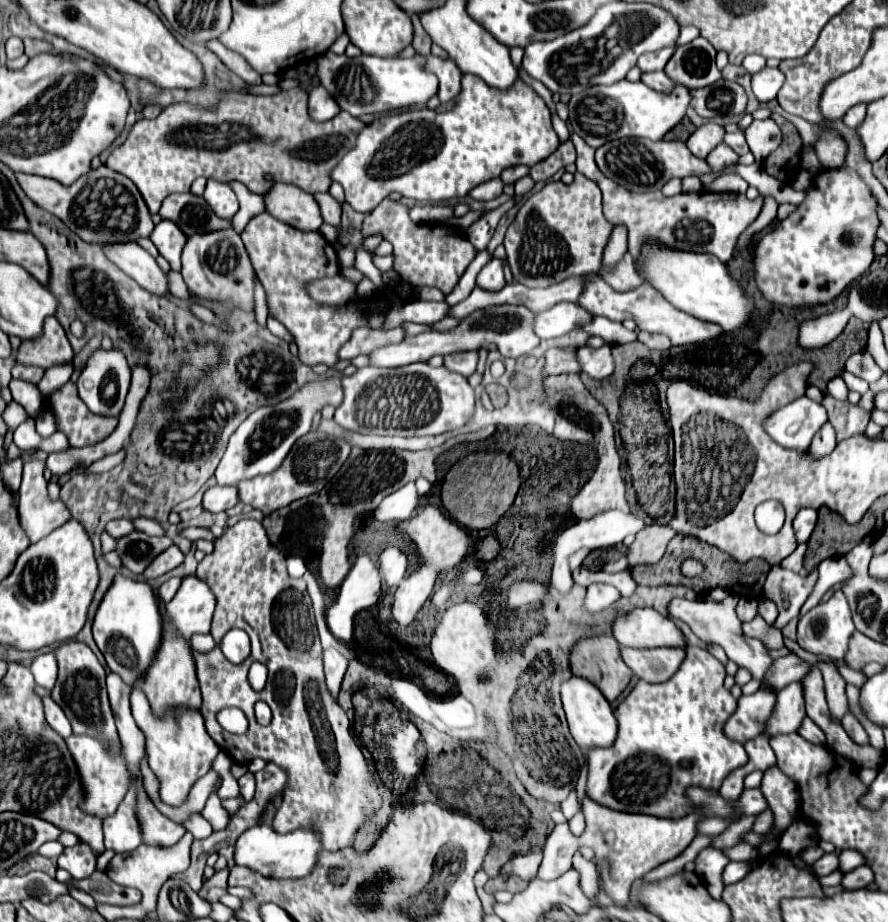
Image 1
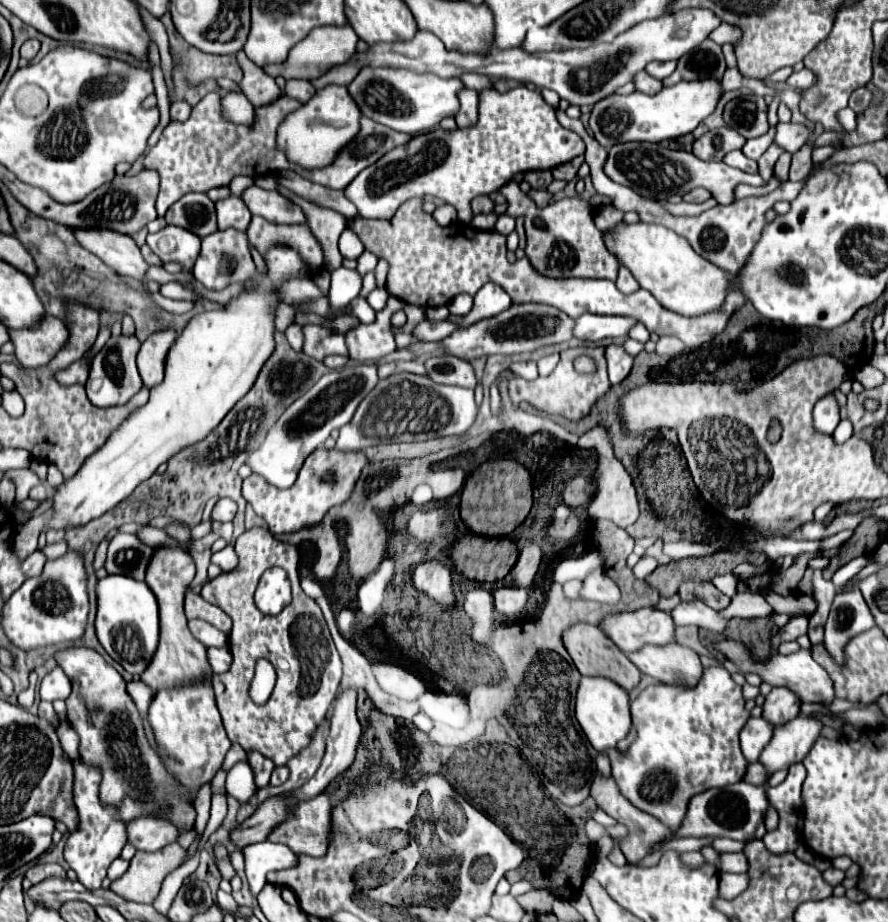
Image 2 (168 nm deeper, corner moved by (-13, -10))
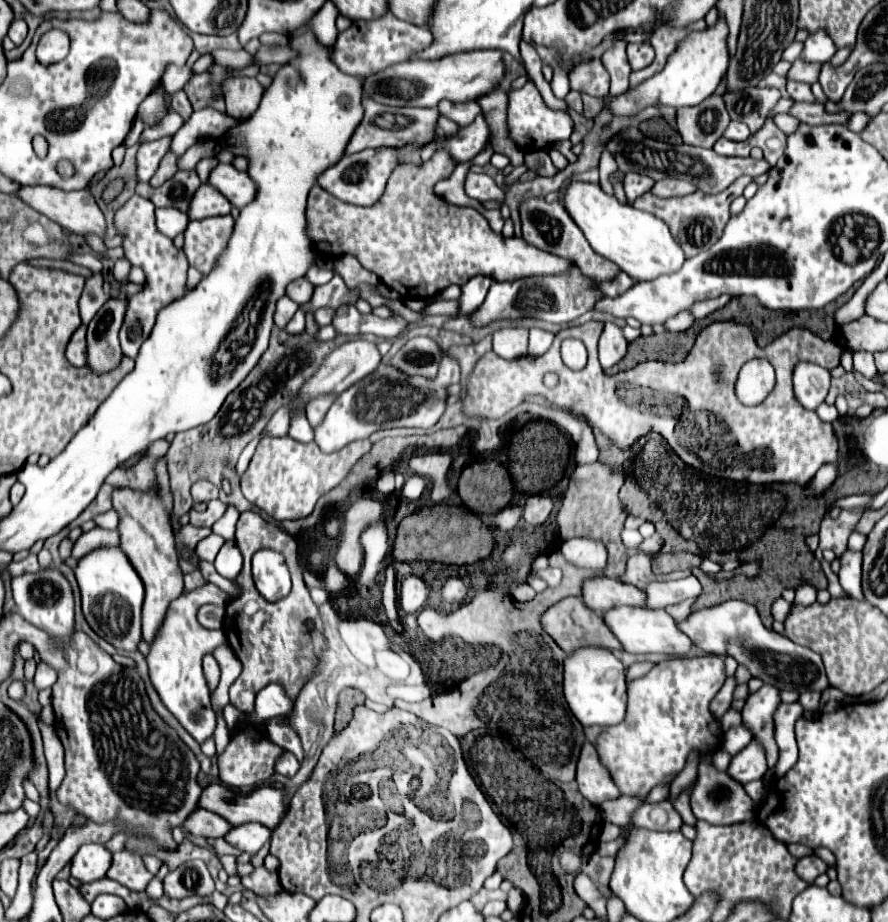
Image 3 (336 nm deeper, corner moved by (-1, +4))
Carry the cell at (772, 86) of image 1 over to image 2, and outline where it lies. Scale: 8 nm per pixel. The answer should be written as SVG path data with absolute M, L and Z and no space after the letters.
M804 67L802 71L798 71L798 73L792 73L792 75L786 79L786 83L788 83L790 87L794 87L794 89L806 89L806 87L810 87L814 81L816 81L816 79L814 79L814 73L808 71L806 67Z

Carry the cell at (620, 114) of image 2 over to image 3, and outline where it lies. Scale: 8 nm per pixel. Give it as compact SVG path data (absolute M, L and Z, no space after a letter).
M720 15L718 21L712 27L706 27L706 31L690 33L682 45L674 53L670 53L664 69L654 75L652 79L640 83L636 89L628 89L628 93L622 93L618 97L608 97L606 103L610 105L614 115L632 115L644 107L650 105L670 105L670 107L690 107L702 103L706 97L710 97L716 87L720 85L726 69L728 69L728 25L726 19Z

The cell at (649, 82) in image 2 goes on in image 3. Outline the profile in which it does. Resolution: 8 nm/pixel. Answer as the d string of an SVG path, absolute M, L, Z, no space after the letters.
M614 41L606 53L602 53L602 65L610 73L612 87L610 95L622 95L628 91L628 75L630 75L630 65L626 59L626 41Z

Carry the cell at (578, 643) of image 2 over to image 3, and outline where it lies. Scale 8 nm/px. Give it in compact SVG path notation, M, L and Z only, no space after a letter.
M566 597L558 603L554 603L552 607L548 607L542 617L540 623L544 627L544 631L556 641L556 645L566 651L566 653L574 653L580 647L586 645L596 645L596 647L606 647L606 649L620 649L620 643L616 641L614 633L606 627L604 619L594 613L592 609L586 609L582 597Z

